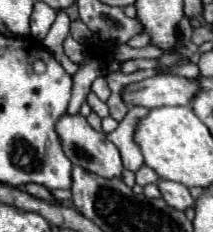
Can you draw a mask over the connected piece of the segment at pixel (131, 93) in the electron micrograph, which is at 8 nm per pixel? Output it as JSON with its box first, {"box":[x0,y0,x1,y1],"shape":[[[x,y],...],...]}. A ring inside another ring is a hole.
{"box":[120,75,196,109],"shape":[[[156,75],[140,83],[130,83],[120,91],[126,105],[140,105],[146,109],[164,105],[186,105],[190,103],[192,93],[196,93],[196,81],[174,75]]]}

